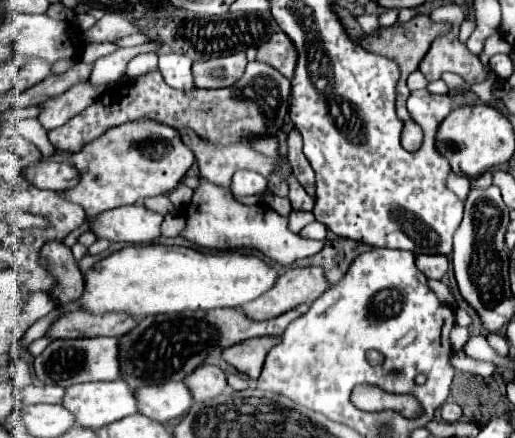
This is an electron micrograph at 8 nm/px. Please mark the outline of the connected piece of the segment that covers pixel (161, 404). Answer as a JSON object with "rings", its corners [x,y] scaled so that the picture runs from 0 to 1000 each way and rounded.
{"rings":[[[320,872],[270,886],[266,922],[274,945],[305,963],[328,963],[367,941],[367,932],[375,927],[375,904],[355,872]]]}

